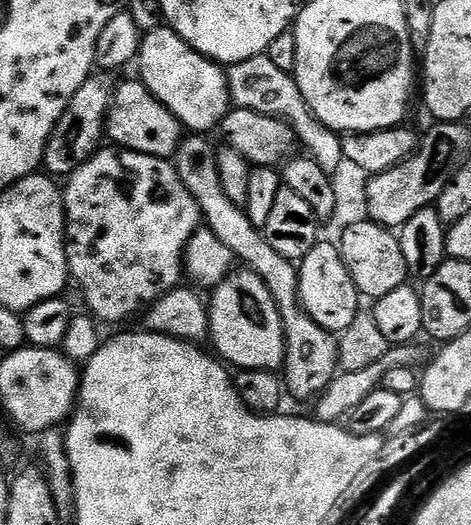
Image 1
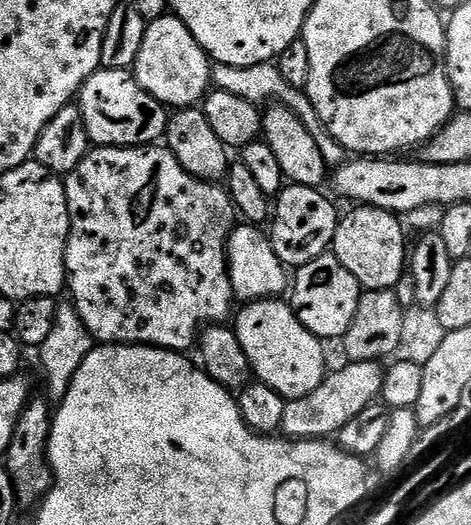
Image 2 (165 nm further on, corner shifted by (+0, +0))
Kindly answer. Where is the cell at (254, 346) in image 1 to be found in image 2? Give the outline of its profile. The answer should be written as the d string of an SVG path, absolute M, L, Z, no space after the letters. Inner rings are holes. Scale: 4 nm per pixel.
M269 298L245 303L241 307L244 309L235 313L234 331L242 354L248 360L251 375L253 372L259 383L289 401L310 394L310 390L316 390L324 381L325 345L319 336L301 327L291 307L282 301L280 298Z

